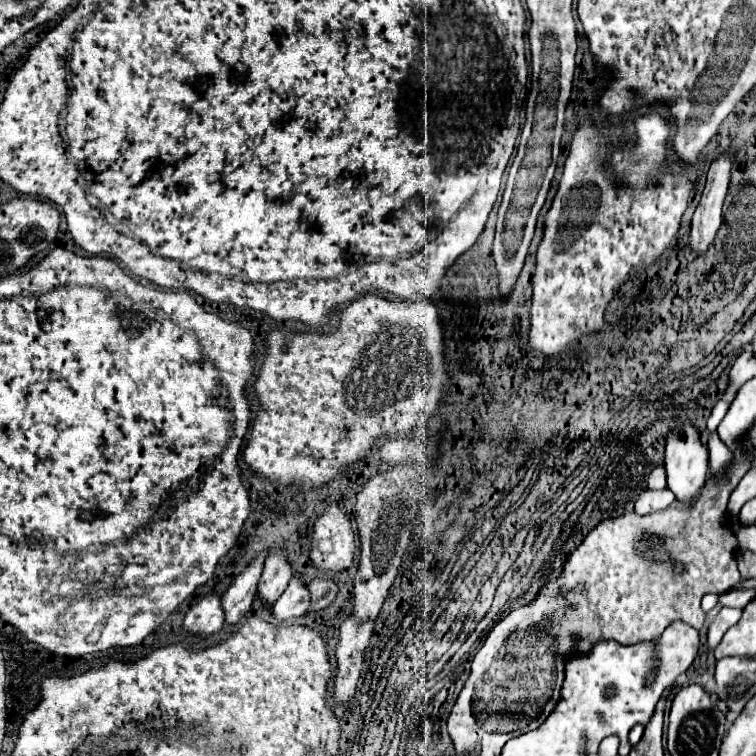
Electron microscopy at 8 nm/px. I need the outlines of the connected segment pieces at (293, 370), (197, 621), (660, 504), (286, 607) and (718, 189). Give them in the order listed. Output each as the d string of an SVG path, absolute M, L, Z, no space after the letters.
M365 294L363 298L355 300L349 308L345 308L343 320L329 334L287 334L287 332L281 332L281 330L271 332L267 336L267 356L265 356L263 366L259 370L259 376L255 380L255 392L259 396L259 410L255 414L251 438L249 438L247 448L243 452L243 460L249 464L251 470L267 476L269 480L275 480L279 484L295 482L295 484L299 484L307 490L307 488L321 486L321 484L329 482L331 478L335 478L343 470L347 470L349 464L361 460L373 448L375 438L379 438L379 436L405 438L413 426L423 428L427 416L431 416L435 412L435 408L443 402L443 386L447 382L441 336L443 336L443 326L441 326L441 320L437 316L437 308L429 300L391 302L391 300L379 298L375 294Z
M209 592L203 596L187 614L183 622L185 630L193 632L195 636L203 638L211 632L223 628L223 608L221 608L221 594Z
M645 490L639 500L635 502L635 512L637 514L653 514L653 512L659 512L659 510L665 510L669 508L669 504L673 504L675 496L671 490L663 490L663 492L655 492L655 490Z
M293 576L285 592L273 606L273 614L279 622L289 622L305 614L309 608L309 588L301 576Z
M729 152L721 154L717 160L713 160L709 172L707 172L707 184L701 196L701 202L697 204L697 210L693 214L691 222L691 236L689 246L691 250L701 256L709 250L709 246L715 240L715 234L723 222L723 200L729 188L729 172L731 172L731 160Z

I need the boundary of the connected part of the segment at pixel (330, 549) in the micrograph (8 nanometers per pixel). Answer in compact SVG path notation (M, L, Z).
M333 502L317 518L313 530L313 566L327 572L341 572L351 566L355 556L355 534L349 514Z

